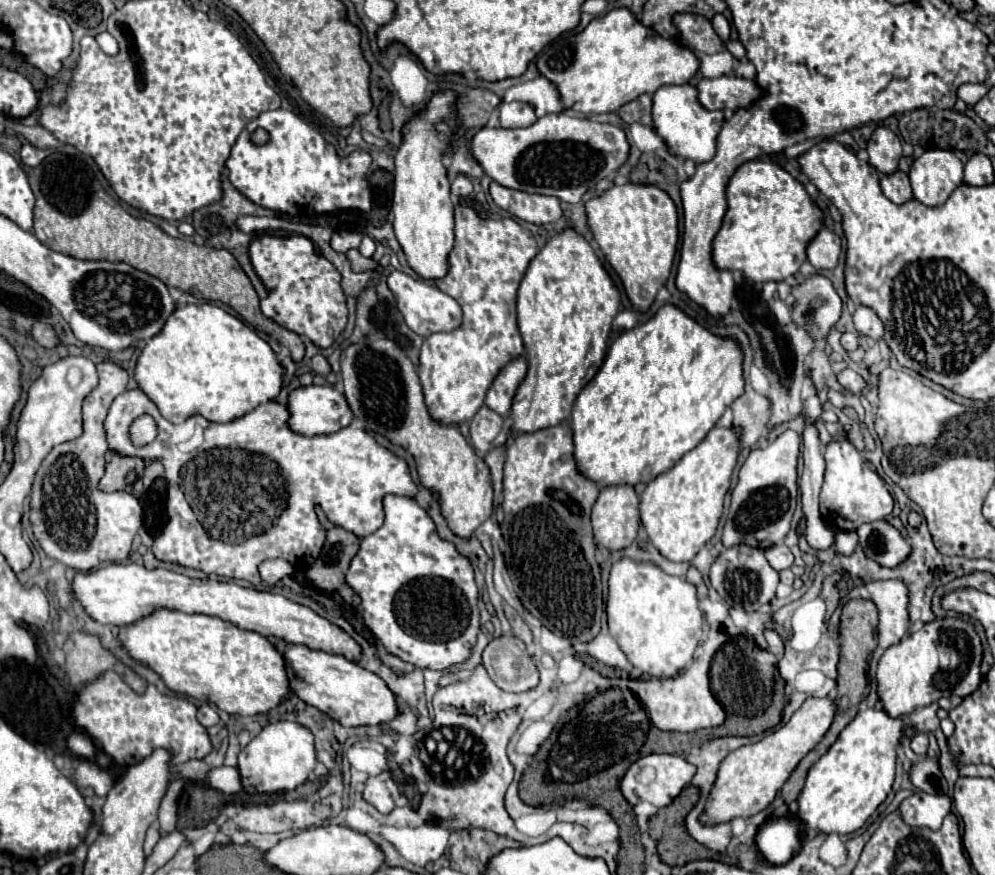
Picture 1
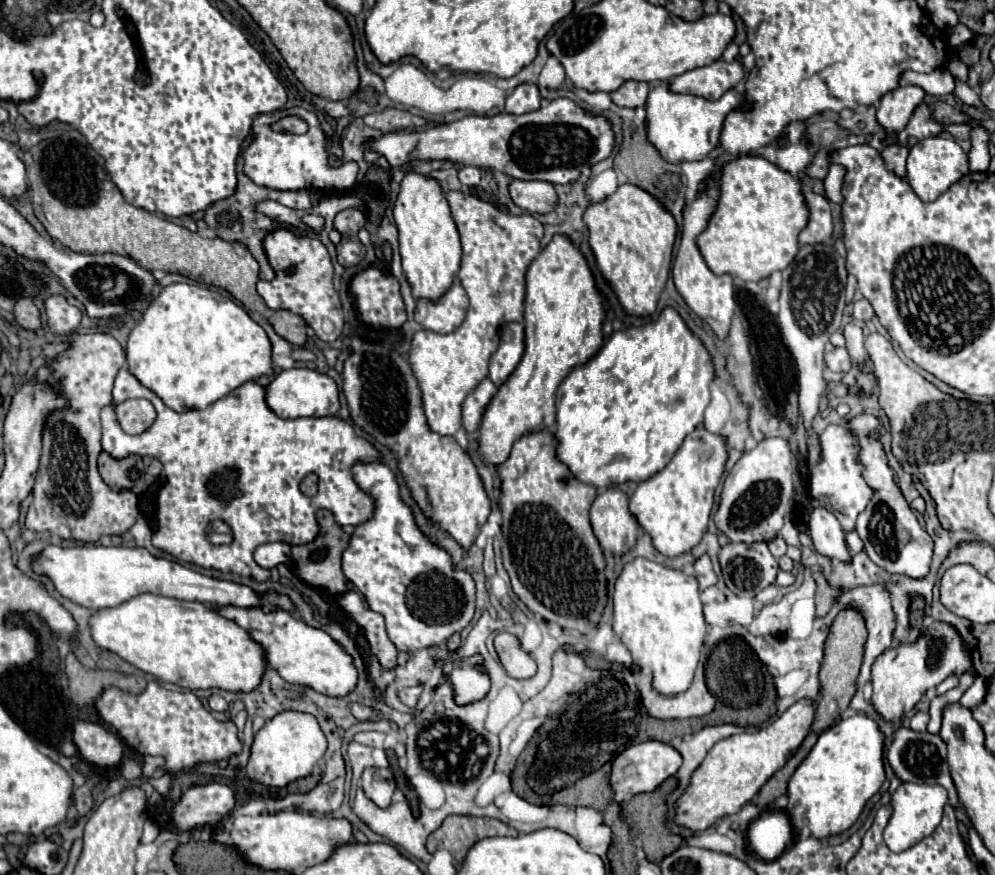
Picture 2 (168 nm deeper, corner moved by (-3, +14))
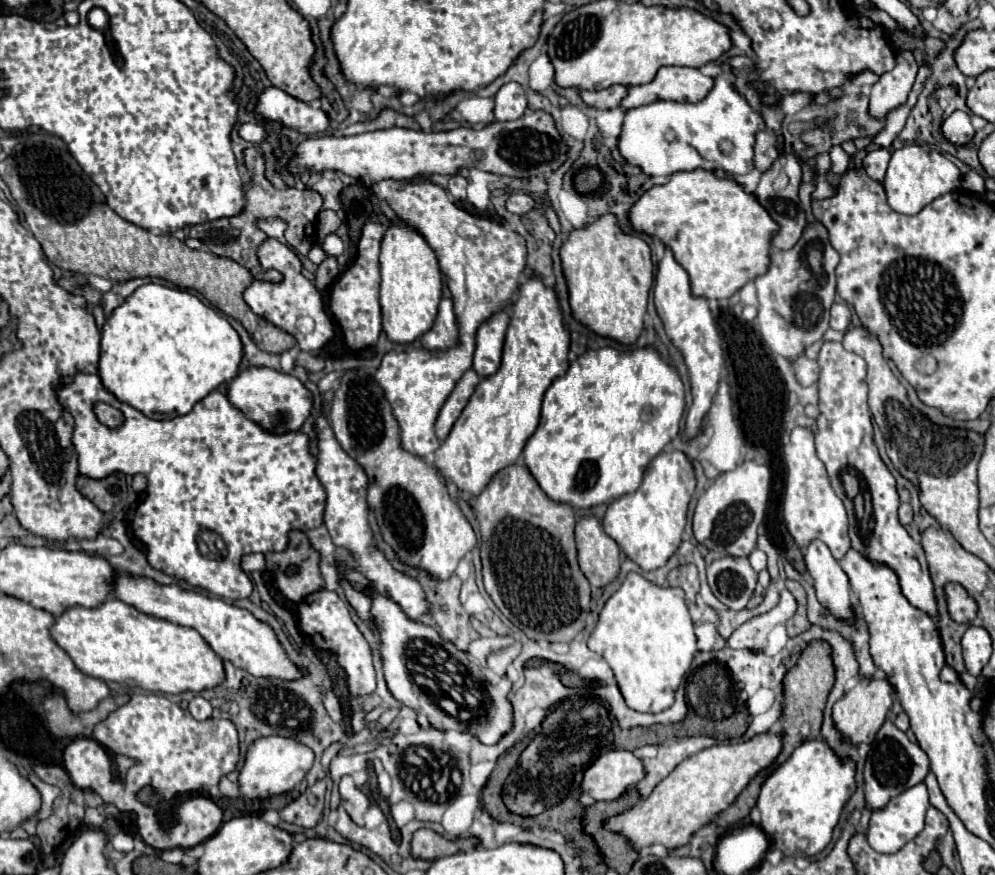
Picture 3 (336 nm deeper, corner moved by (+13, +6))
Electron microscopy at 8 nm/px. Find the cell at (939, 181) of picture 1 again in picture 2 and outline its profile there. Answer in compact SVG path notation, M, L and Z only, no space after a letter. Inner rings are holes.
M932 136L932 138L926 138L910 148L906 180L924 202L936 200L942 192L946 192L964 174L968 174L968 156L954 138Z

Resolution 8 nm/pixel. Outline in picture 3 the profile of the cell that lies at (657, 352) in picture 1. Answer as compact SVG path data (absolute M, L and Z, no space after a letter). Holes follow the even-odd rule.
M600 348L596 352L586 352L582 356L578 356L566 370L564 376L556 378L550 388L546 390L544 394L544 402L542 402L542 416L540 416L540 424L536 428L536 432L528 438L526 446L524 446L524 466L530 470L530 474L536 478L536 482L540 484L540 488L544 490L544 494L548 498L552 498L554 502L564 502L572 508L580 508L580 510L588 510L592 506L598 506L598 504L608 504L628 492L634 492L640 482L642 482L642 474L648 466L648 462L658 456L662 452L662 448L674 438L678 436L678 430L680 430L680 420L682 420L682 414L684 414L684 386L682 386L682 380L680 376L676 374L676 370L672 366L668 366L654 348L642 348L642 350L632 350L632 352L616 352L614 348Z

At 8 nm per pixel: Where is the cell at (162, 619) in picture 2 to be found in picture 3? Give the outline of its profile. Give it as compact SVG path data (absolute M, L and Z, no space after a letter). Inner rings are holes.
M108 598L96 608L66 608L54 618L50 636L72 658L80 672L104 682L122 682L152 692L180 694L186 690L200 692L214 688L224 680L222 660L196 630L146 616L116 598Z

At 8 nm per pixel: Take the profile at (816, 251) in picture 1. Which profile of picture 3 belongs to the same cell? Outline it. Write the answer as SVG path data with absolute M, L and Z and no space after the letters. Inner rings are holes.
M782 154L774 160L774 164L762 174L758 188L754 190L756 200L764 206L764 210L772 216L772 220L778 224L778 232L772 236L772 246L778 250L790 250L802 236L806 228L806 214L798 198L798 188L802 182L802 168L794 154Z

